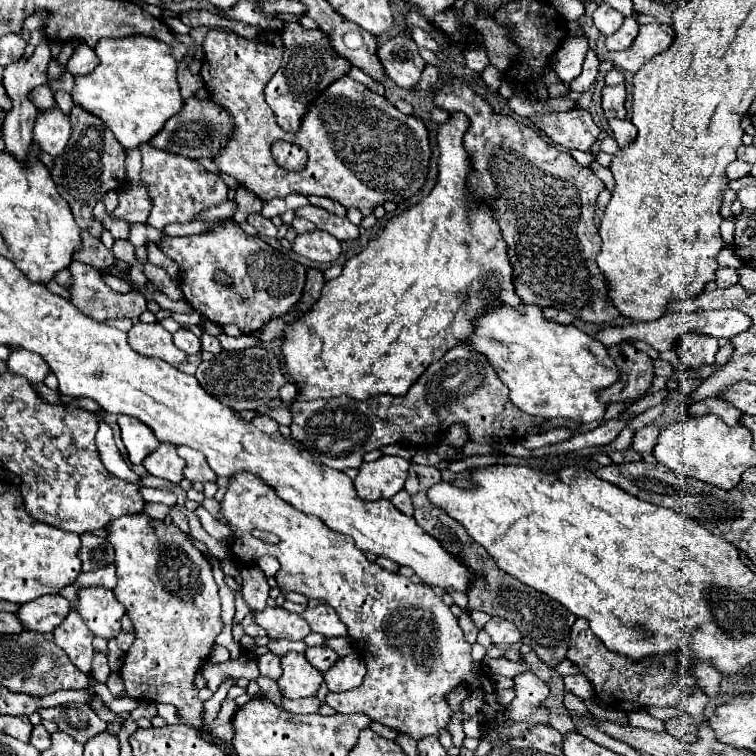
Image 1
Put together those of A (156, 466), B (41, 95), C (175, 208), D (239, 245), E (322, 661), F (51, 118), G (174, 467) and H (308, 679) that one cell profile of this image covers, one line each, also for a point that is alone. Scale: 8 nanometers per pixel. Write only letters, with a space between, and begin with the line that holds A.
A G
B
C
D
E
F
H

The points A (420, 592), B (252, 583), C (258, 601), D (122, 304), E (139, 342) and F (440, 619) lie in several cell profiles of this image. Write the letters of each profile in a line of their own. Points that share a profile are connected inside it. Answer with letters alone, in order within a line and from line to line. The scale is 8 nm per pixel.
A F
B C
D
E

